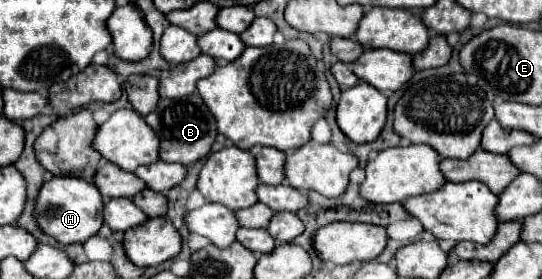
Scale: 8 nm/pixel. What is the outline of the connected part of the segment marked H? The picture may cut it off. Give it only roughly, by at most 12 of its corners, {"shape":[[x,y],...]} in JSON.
{"shape":[[78,177],[44,181],[34,203],[40,231],[62,245],[102,227],[104,201]]}

